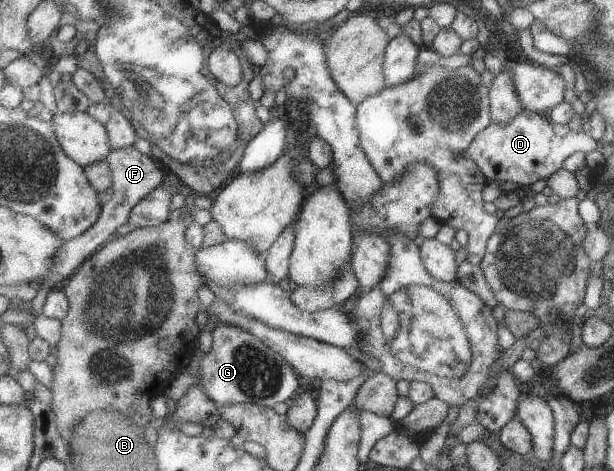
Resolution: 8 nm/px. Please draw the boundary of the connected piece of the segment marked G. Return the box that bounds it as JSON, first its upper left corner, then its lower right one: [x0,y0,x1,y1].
[199,321,299,408]

